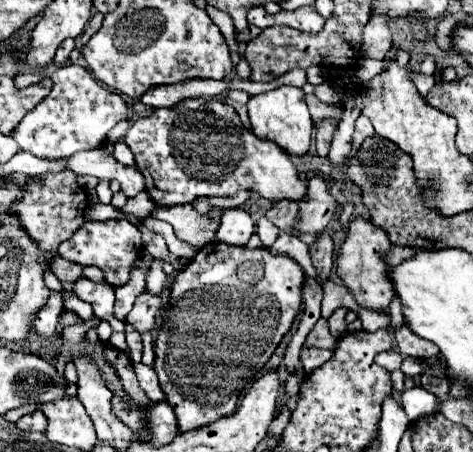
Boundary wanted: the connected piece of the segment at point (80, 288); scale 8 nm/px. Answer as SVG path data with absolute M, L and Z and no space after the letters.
M86 276L74 282L74 294L92 304L96 318L112 320L112 304L114 304L114 288L106 282L92 282Z

